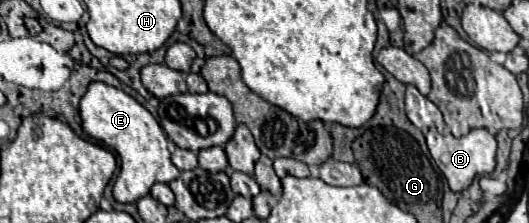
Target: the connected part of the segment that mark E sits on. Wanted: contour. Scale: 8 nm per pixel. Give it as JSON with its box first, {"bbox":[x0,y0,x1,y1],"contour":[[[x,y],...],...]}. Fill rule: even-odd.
{"bbox":[80,81,180,203],"contour":[[[92,81],[80,101],[80,115],[84,131],[104,147],[114,149],[120,157],[120,173],[112,189],[116,201],[136,203],[140,197],[150,193],[150,187],[154,183],[170,183],[180,175],[170,159],[168,137],[164,129],[148,109],[144,109],[122,89],[116,89],[102,81]]]}

